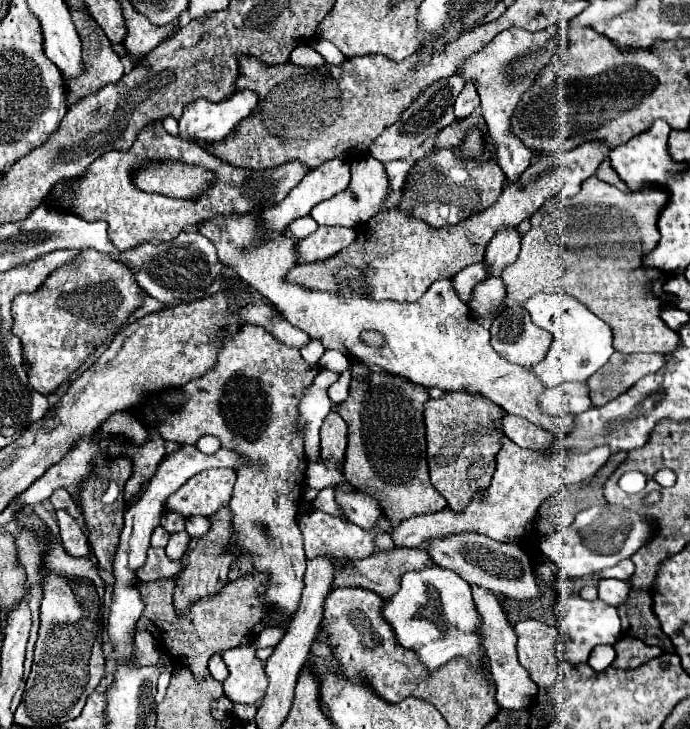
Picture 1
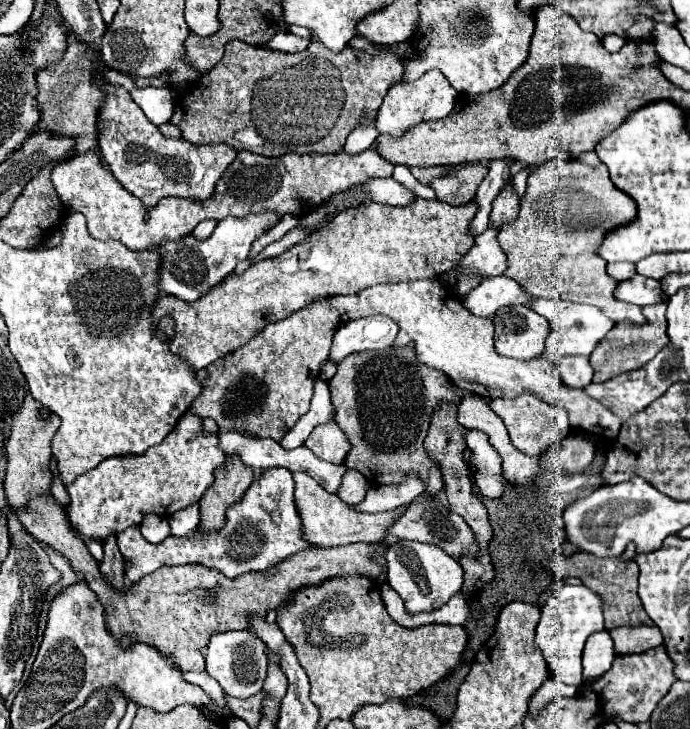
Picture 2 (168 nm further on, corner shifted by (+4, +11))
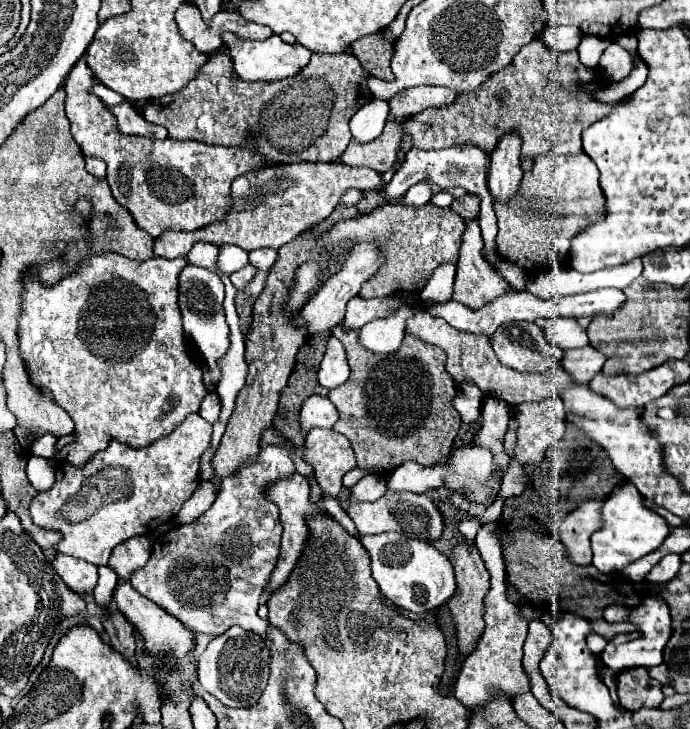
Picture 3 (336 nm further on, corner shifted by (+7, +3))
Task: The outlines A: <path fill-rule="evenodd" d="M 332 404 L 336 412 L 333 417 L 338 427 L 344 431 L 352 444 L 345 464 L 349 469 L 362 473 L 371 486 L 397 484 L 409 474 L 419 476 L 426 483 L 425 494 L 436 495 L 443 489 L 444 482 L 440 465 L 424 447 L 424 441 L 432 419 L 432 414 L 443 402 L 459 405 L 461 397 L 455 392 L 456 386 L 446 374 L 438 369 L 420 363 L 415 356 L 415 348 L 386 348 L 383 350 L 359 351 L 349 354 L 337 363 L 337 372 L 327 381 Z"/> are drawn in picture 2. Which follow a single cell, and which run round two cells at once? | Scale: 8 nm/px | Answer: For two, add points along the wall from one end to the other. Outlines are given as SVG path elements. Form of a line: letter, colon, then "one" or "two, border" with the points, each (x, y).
A: one

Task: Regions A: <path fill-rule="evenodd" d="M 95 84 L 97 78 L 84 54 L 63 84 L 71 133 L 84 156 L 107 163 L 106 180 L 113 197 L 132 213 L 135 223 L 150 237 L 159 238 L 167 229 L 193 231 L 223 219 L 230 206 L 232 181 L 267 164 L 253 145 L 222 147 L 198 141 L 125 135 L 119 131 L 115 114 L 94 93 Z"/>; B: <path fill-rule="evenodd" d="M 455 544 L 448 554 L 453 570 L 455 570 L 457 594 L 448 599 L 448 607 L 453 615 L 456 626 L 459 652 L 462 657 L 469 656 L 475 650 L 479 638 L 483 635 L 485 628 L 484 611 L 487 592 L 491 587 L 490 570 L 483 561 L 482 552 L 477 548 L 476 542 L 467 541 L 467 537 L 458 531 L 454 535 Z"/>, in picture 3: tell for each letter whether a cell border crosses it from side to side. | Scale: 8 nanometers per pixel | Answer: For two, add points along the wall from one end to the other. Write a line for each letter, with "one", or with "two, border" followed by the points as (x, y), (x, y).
A: one
B: one

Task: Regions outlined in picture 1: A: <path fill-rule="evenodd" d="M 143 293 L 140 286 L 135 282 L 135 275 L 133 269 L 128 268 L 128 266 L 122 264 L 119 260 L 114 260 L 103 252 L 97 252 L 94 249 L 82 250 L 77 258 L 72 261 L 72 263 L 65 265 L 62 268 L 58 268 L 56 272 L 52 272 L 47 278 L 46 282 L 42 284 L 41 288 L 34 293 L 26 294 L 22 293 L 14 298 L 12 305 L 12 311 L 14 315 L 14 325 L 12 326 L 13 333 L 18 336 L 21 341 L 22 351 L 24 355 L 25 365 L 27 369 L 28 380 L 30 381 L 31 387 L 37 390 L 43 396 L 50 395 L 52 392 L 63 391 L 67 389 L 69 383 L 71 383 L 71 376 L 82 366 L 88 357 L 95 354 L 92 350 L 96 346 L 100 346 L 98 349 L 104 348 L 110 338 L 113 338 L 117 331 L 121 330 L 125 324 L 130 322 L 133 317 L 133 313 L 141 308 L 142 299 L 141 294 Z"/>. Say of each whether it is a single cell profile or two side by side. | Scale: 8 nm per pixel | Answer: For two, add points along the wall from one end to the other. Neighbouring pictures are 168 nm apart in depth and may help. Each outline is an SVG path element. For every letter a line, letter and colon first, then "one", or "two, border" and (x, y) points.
A: one

